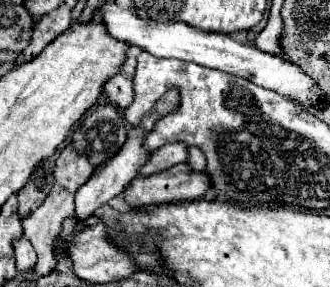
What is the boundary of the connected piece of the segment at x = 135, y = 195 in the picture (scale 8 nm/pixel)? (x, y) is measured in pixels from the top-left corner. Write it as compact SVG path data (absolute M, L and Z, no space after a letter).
M181 163L163 173L133 179L133 183L125 189L123 197L129 207L143 207L183 199L199 199L209 189L211 187L209 179L205 179L205 171L197 173L187 163Z

